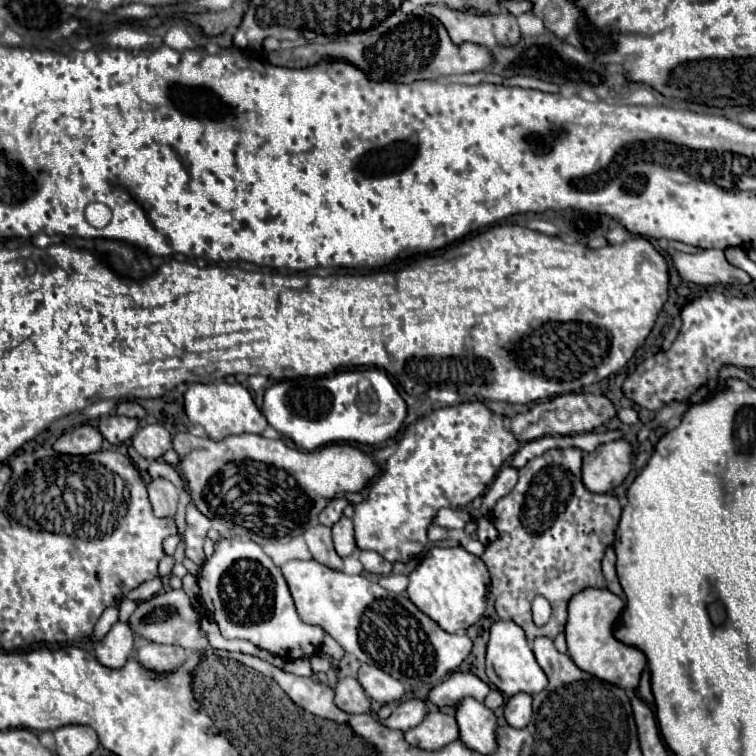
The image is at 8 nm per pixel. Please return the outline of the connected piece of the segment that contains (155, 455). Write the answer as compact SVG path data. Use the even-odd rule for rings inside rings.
M159 423L145 425L143 429L139 429L135 433L133 447L145 459L159 459L159 457L163 457L165 451L171 449L171 435Z

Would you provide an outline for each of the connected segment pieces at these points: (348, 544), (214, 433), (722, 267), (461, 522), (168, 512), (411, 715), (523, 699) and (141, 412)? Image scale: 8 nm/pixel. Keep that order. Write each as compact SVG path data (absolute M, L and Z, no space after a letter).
M341 517L333 525L333 543L335 543L335 551L341 557L349 557L357 551L357 545L353 541L353 521L351 519Z
M193 383L185 391L185 413L191 423L201 425L211 439L221 439L239 433L263 433L267 419L257 409L253 397L243 385L231 383Z
M707 249L695 255L673 251L671 261L679 277L695 285L715 285L715 283L747 285L751 283L751 277L745 271L729 265L721 249Z
M441 509L433 523L449 529L463 529L469 523L469 513L463 509Z
M151 479L147 485L149 501L153 505L153 511L157 517L175 517L177 501L179 501L179 489L169 483L167 479Z
M409 699L397 705L397 709L391 713L389 719L381 721L389 729L401 729L407 731L411 727L417 727L427 715L427 701L425 699Z
M517 693L505 705L505 719L511 727L523 729L531 719L531 695Z
M123 401L123 403L119 403L119 405L117 405L117 415L143 419L147 413L145 413L145 409L143 409L137 401Z

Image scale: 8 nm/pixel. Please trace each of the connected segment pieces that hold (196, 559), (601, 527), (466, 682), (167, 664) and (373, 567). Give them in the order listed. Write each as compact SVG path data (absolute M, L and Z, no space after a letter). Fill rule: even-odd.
M193 503L187 505L187 527L183 533L185 539L185 555L195 563L195 565L203 565L205 561L205 553L203 553L203 539L207 535L211 527L211 519L205 517Z
M567 447L567 449L549 449L543 455L531 459L519 471L519 481L513 487L513 491L503 499L499 499L491 513L491 521L499 531L499 539L487 545L487 551L483 553L481 559L491 573L491 593L495 595L495 609L501 619L515 621L525 631L529 641L533 641L539 635L555 639L565 629L569 599L581 593L583 589L605 587L605 579L601 573L601 559L605 555L605 549L613 545L615 527L621 517L621 505L615 495L589 493L589 489L581 481L581 457L583 457L581 449ZM537 595L547 597L553 607L553 615L549 623L543 627L535 627L531 619L531 601Z
M453 673L445 681L433 687L429 693L429 701L435 703L437 707L453 707L459 705L465 697L475 697L477 701L483 701L489 693L489 685L483 683L477 675L473 673Z
M147 643L139 649L137 659L157 673L171 673L185 661L185 649L179 645L161 645L161 643Z
M359 551L359 561L363 563L365 571L375 573L375 575L387 575L393 571L393 565L385 561L379 553L375 551Z

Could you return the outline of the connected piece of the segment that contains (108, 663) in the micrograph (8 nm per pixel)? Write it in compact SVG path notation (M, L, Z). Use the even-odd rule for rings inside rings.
M117 621L107 635L95 643L95 657L101 665L111 669L121 669L133 653L133 631L129 625Z

